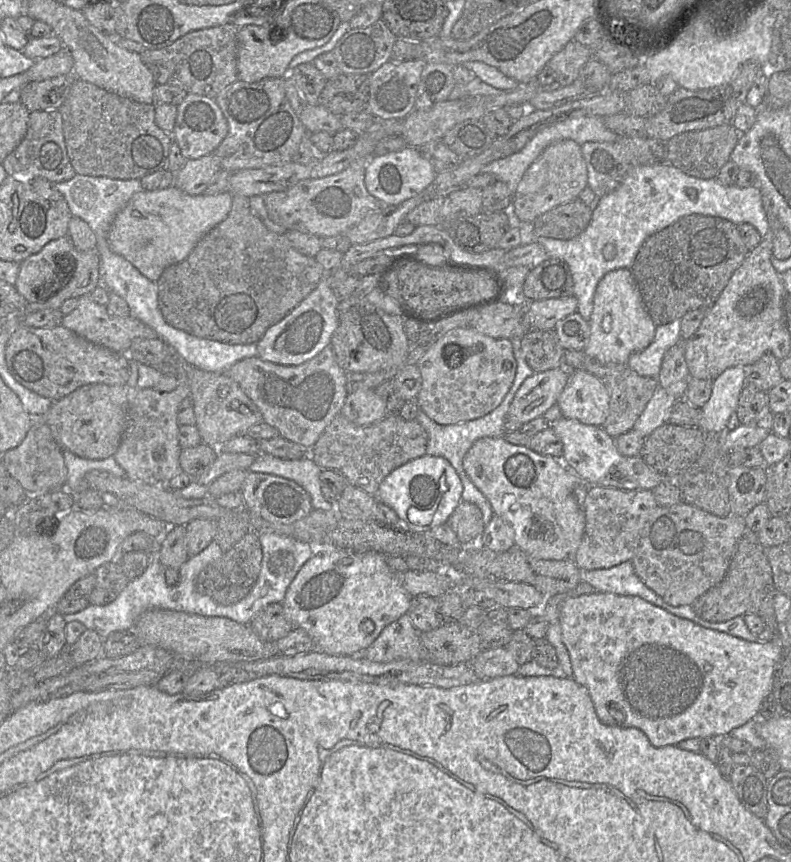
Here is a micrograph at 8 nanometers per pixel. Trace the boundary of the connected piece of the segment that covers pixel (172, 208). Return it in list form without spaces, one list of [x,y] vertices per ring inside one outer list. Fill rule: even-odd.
[[[174,185],[164,190],[138,192],[112,223],[108,233],[110,250],[156,283],[168,266],[187,259],[200,239],[227,218],[232,201],[230,192],[191,196]]]

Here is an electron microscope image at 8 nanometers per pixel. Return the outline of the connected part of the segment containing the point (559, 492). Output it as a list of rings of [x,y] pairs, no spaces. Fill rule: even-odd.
[[[502,437],[477,440],[463,459],[463,468],[473,484],[488,499],[495,515],[514,530],[515,547],[540,560],[571,560],[581,544],[586,518],[583,503],[589,485],[561,460],[513,445]]]

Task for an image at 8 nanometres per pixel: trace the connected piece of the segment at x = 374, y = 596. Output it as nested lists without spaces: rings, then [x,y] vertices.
[[[317,548],[289,585],[282,606],[294,627],[302,628],[310,635],[314,650],[358,656],[372,645],[386,626],[408,612],[412,598],[402,586],[399,574],[388,565],[387,555],[376,551]]]

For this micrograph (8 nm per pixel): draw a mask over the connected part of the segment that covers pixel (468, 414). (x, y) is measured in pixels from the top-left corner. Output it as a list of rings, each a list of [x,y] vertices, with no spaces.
[[[472,327],[455,328],[437,340],[416,364],[422,377],[416,402],[431,420],[451,425],[492,412],[503,401],[516,376],[513,341],[482,334]]]

